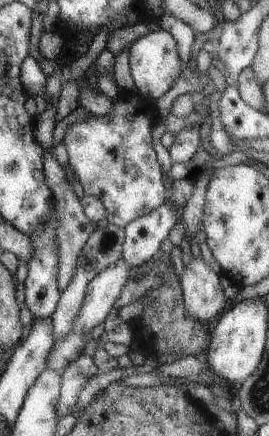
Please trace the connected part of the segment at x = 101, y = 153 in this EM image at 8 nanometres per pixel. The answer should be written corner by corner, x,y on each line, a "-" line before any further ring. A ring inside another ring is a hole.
161,28
132,43
129,63
137,89
121,92
120,97
112,99
114,107
106,115
75,122
66,130
63,140
68,149
68,163
84,193
98,197
106,207
105,222
122,229
165,202
164,171
157,160
151,131
157,118
155,103
181,76
182,62
175,39

